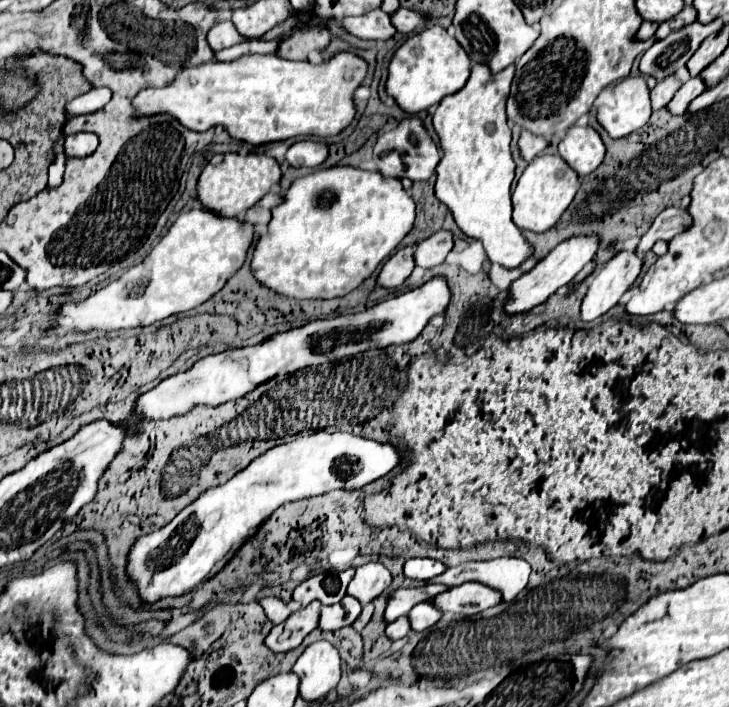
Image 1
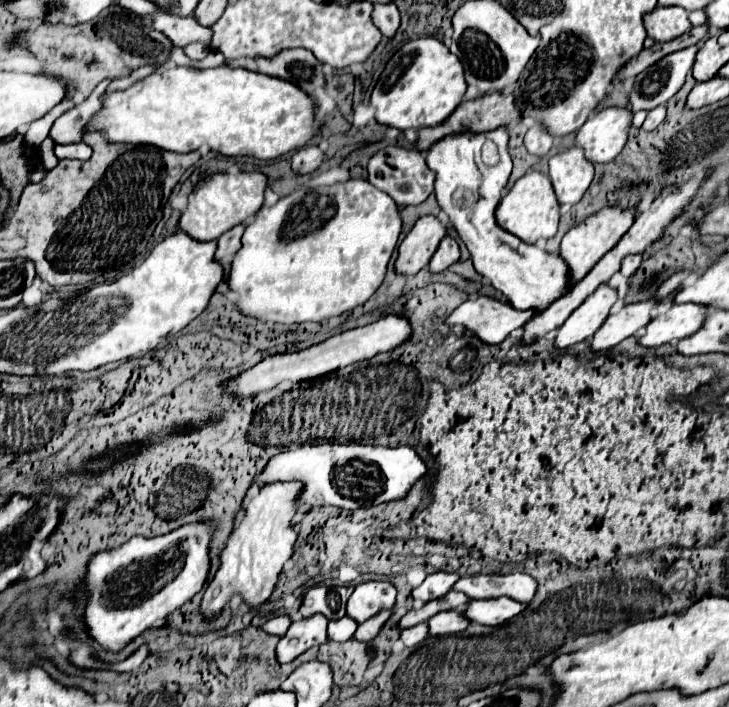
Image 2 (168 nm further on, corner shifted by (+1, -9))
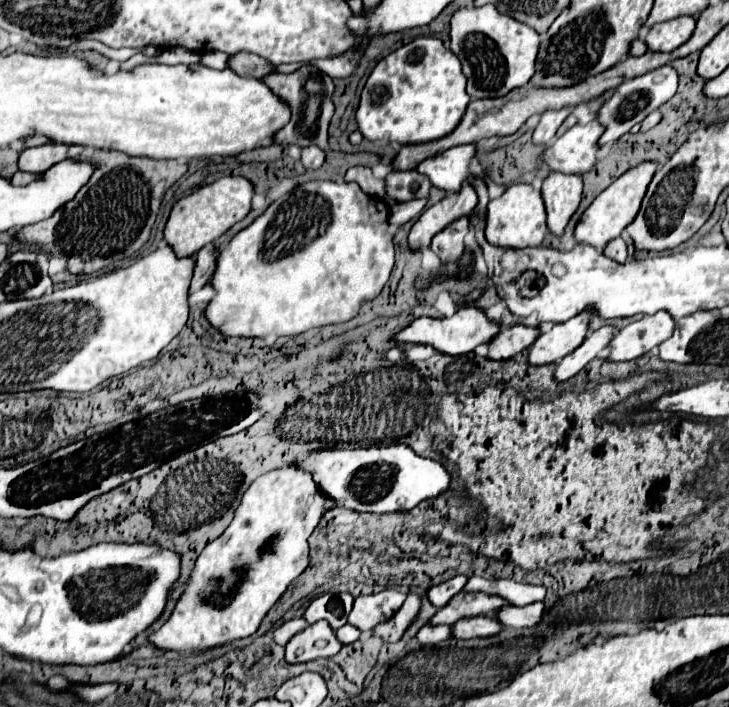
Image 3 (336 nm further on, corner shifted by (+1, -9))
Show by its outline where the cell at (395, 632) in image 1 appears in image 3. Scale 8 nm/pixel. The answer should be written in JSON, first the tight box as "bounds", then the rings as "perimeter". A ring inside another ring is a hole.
{"bounds":[417,626,451,646],"perimeter":[[[423,626],[417,634],[417,640],[423,644],[423,646],[433,646],[433,644],[439,644],[439,642],[445,642],[445,640],[451,640],[451,628],[449,626]]]}

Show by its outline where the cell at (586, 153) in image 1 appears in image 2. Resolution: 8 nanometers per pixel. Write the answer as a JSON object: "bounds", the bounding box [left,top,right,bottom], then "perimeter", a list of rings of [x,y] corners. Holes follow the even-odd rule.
{"bounds":[549,146,595,206],"perimeter":[[[573,146],[549,160],[549,178],[553,182],[557,200],[563,206],[573,206],[581,200],[583,192],[593,180],[593,174],[595,168],[587,158],[583,158],[583,148]]]}

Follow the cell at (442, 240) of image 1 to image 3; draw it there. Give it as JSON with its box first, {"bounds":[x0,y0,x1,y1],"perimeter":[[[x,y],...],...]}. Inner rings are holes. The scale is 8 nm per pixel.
{"bounds":[431,216,469,264],"perimeter":[[[461,216],[449,224],[449,228],[443,228],[443,232],[435,234],[431,240],[431,250],[441,258],[443,264],[453,262],[461,258],[465,244],[463,238],[469,230],[469,216]]]}

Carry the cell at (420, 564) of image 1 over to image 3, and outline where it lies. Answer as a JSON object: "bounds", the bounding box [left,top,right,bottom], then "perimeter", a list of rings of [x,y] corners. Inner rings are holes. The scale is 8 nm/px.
{"bounds":[429,576,467,608],"perimeter":[[[455,576],[443,584],[437,584],[429,590],[429,600],[433,606],[443,608],[443,604],[447,604],[455,594],[459,594],[463,590],[463,586],[467,584],[467,576]]]}

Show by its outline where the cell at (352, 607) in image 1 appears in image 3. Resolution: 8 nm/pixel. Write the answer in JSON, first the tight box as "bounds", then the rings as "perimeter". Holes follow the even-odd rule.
{"bounds":[337,624,361,644],"perimeter":[[[345,624],[343,628],[337,630],[337,638],[339,638],[343,644],[353,644],[353,642],[359,640],[359,636],[361,636],[361,632],[359,632],[355,626],[351,626],[351,624]]]}

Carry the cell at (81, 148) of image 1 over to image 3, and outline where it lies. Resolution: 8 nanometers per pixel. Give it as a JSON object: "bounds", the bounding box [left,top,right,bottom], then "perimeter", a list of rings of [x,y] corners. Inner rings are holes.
{"bounds":[18,144,83,172],"perimeter":[[[43,144],[35,148],[27,148],[18,159],[19,170],[23,172],[45,172],[53,164],[65,158],[77,158],[83,152],[83,146],[67,146],[67,144]]]}

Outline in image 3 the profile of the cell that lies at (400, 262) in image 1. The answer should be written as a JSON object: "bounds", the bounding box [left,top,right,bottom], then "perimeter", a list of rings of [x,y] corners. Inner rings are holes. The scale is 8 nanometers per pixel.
{"bounds":[409,182,477,250],"perimeter":[[[471,182],[463,184],[461,192],[457,194],[447,194],[441,202],[437,202],[435,206],[431,206],[429,210],[425,210],[419,220],[413,224],[411,232],[409,232],[409,242],[411,248],[419,250],[431,244],[431,238],[441,232],[447,224],[451,224],[455,218],[459,216],[469,216],[475,206],[477,206],[477,196],[475,196],[475,188]]]}

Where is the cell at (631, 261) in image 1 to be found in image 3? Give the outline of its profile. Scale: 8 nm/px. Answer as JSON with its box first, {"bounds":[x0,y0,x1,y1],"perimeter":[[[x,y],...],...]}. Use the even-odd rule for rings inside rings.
{"bounds":[527,312,591,366],"perimeter":[[[583,312],[567,322],[553,324],[551,330],[547,332],[541,332],[537,340],[531,344],[527,362],[531,366],[541,366],[541,364],[553,364],[565,358],[583,342],[589,318],[591,318],[591,312]]]}

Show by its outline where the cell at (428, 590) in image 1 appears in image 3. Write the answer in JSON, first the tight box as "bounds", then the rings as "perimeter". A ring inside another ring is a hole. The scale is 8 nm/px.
{"bounds":[431,592,509,624],"perimeter":[[[459,592],[453,596],[453,600],[441,608],[433,618],[431,624],[455,624],[457,620],[471,618],[471,616],[491,616],[495,618],[497,610],[507,606],[509,602],[503,600],[501,596],[491,596],[483,592]]]}

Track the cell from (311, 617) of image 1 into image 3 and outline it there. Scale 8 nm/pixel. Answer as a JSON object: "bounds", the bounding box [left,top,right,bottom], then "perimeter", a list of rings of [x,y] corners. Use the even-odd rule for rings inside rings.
{"bounds":[285,620,341,662],"perimeter":[[[321,620],[319,624],[309,626],[289,640],[285,646],[285,660],[295,662],[311,662],[317,658],[331,658],[341,650],[341,642],[335,636],[333,628]]]}

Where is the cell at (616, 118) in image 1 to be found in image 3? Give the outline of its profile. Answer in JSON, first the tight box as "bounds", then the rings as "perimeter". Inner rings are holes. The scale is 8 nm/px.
{"bounds":[543,120,605,174],"perimeter":[[[597,120],[573,126],[551,146],[547,146],[543,152],[543,162],[553,172],[583,174],[595,166],[595,156],[599,150],[597,140],[603,132],[605,128]]]}

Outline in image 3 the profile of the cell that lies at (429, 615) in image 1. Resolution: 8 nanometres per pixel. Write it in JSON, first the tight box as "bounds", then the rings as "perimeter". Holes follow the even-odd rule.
{"bounds":[453,616,503,640],"perimeter":[[[477,616],[477,618],[459,620],[453,626],[453,636],[461,638],[461,640],[489,638],[489,636],[497,636],[501,630],[503,630],[503,624],[499,624],[497,620],[491,620],[491,618],[485,618],[485,616]]]}

